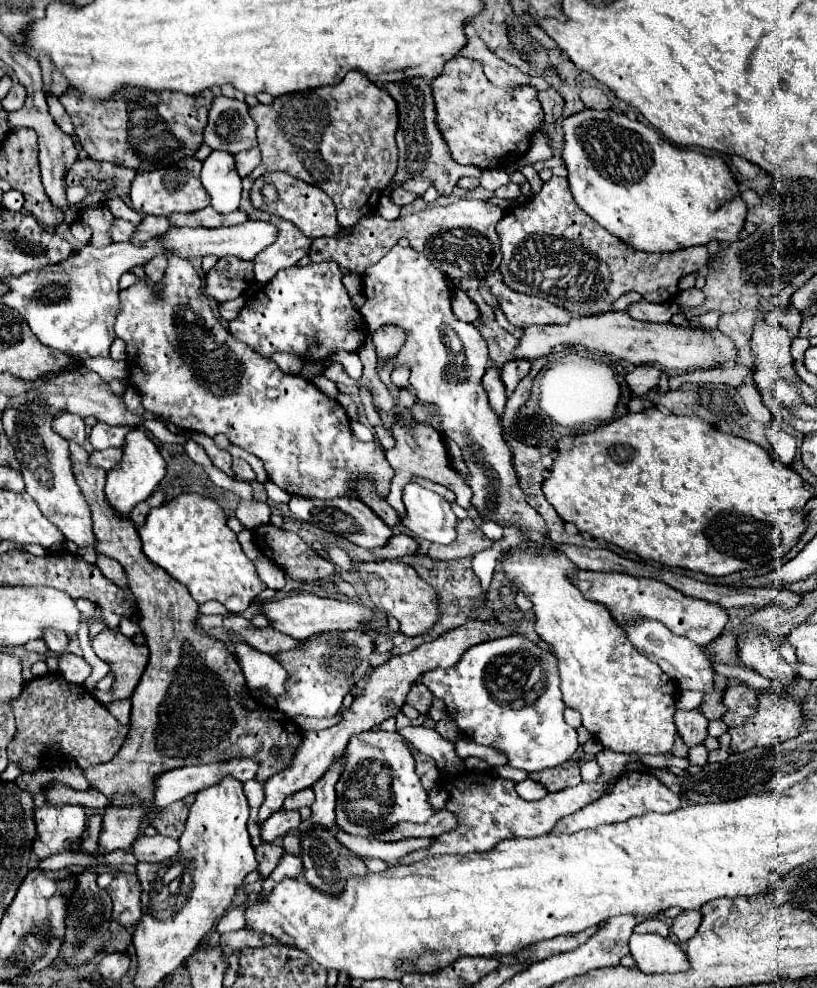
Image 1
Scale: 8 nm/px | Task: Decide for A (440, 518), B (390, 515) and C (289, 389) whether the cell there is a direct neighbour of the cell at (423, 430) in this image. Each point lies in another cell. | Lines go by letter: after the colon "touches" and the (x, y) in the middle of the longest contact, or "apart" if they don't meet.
A: touches (403, 501)
B: touches (393, 508)
C: touches (392, 469)

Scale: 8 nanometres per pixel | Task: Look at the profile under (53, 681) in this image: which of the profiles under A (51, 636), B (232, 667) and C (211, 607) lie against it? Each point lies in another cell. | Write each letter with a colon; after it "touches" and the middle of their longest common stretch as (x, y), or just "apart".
A: apart
B: touches (114, 756)
C: apart

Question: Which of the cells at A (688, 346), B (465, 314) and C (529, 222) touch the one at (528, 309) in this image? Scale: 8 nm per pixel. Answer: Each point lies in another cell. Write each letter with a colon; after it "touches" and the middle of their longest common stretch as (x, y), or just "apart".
A: touches (550, 324)
B: apart
C: touches (537, 296)

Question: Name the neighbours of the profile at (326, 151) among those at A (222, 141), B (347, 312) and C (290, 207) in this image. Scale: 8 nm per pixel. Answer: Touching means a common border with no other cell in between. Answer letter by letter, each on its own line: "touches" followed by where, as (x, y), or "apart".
A: touches (255, 124)
B: touches (275, 274)
C: touches (295, 178)

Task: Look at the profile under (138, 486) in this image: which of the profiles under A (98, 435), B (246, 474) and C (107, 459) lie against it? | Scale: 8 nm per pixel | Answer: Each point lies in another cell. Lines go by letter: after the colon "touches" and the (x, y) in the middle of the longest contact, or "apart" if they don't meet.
A: touches (125, 437)
B: apart
C: touches (118, 462)

